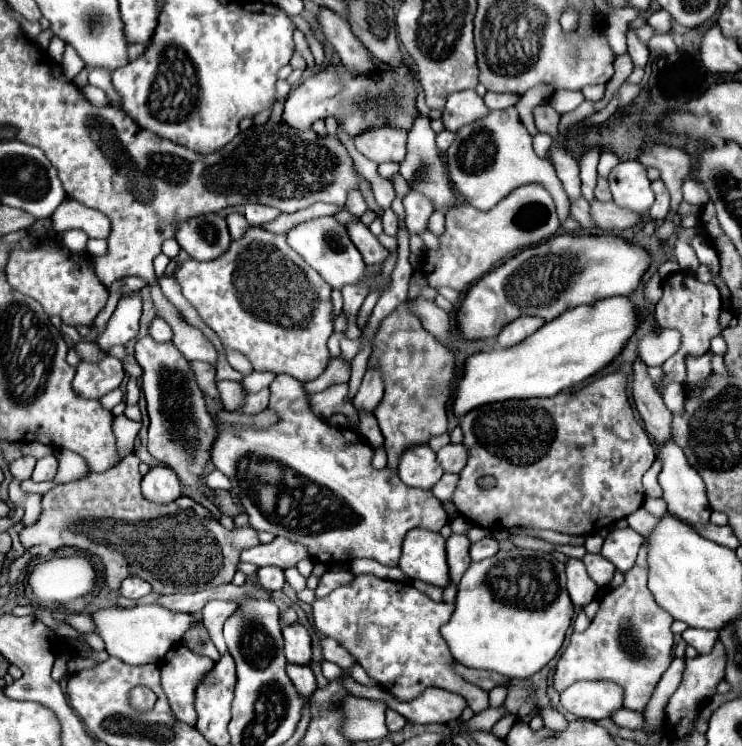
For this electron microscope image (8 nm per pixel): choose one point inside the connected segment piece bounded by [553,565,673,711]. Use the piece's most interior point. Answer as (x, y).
(629, 641)

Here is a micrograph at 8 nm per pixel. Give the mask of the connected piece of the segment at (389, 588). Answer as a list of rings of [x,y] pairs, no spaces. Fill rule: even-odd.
[[[357,575],[349,587],[339,587],[325,599],[313,603],[315,629],[327,637],[335,637],[345,643],[345,627],[349,633],[349,651],[357,657],[359,665],[381,687],[391,691],[397,699],[409,701],[417,697],[425,687],[439,687],[455,692],[479,713],[489,707],[487,691],[465,683],[449,663],[449,649],[439,633],[439,625],[449,621],[453,603],[437,603],[417,591],[407,581],[385,581],[373,575]]]

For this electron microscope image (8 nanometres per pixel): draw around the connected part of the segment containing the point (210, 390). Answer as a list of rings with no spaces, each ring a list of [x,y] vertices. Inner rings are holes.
[[[191,361],[189,365],[191,365],[191,371],[193,371],[201,391],[205,391],[211,397],[219,397],[217,387],[215,387],[215,367],[209,367],[203,361]]]

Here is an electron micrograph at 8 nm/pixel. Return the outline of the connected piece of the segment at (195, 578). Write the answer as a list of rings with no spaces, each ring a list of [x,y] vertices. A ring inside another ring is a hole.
[[[135,453],[127,455],[115,467],[103,473],[89,473],[87,477],[71,483],[57,483],[49,493],[43,495],[43,513],[35,525],[21,529],[19,537],[23,547],[49,545],[49,547],[77,547],[101,557],[105,565],[105,579],[113,591],[119,589],[125,577],[137,575],[153,585],[157,595],[171,593],[197,593],[223,583],[231,583],[239,555],[243,549],[259,545],[259,535],[253,527],[223,527],[201,503],[195,503],[191,497],[179,497],[169,505],[157,505],[143,499],[139,483],[141,473],[137,469],[139,459]]]

